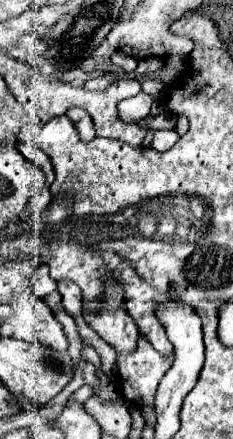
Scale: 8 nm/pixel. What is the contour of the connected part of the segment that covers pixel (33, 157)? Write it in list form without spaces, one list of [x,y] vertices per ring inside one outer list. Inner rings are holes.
[[[17,142],[17,150],[19,150],[21,154],[25,154],[37,168],[41,168],[41,170],[47,174],[47,184],[53,182],[53,164],[51,164],[51,160],[49,160],[49,156],[47,156],[45,152],[41,152],[39,148],[29,146],[29,144],[25,144],[25,142]]]

